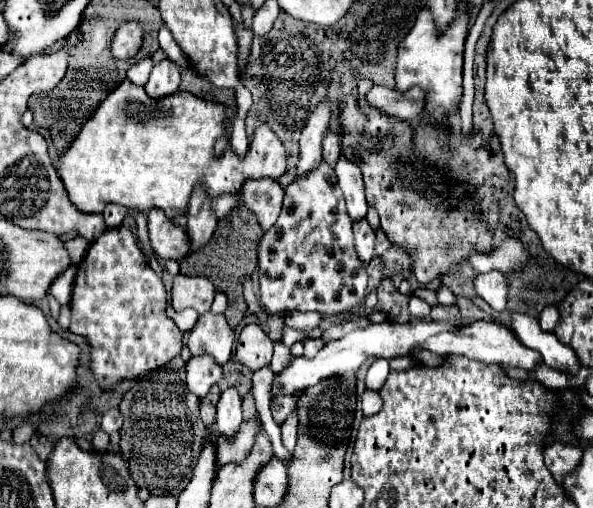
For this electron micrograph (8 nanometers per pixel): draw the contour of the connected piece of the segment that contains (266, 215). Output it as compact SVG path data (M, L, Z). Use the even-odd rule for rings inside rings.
M247 179L239 191L237 209L249 211L259 219L263 231L271 229L283 205L283 187L275 179Z

